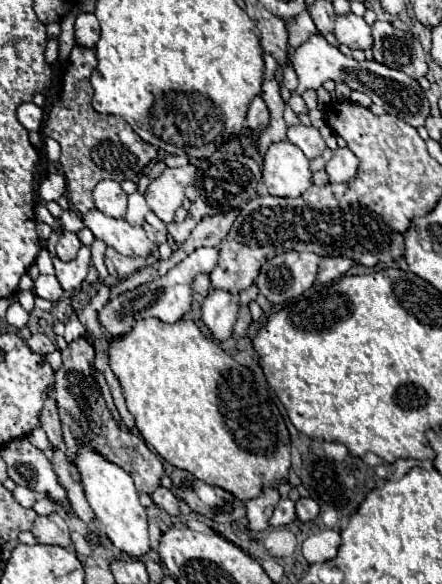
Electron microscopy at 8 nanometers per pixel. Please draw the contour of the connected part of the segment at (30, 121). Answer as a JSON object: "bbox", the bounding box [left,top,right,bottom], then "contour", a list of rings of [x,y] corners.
{"bbox":[17,101,43,131],"contour":[[[31,101],[17,107],[17,119],[19,119],[19,123],[21,123],[27,131],[39,131],[41,117],[43,117],[43,111],[41,111],[35,103],[31,103]]]}

